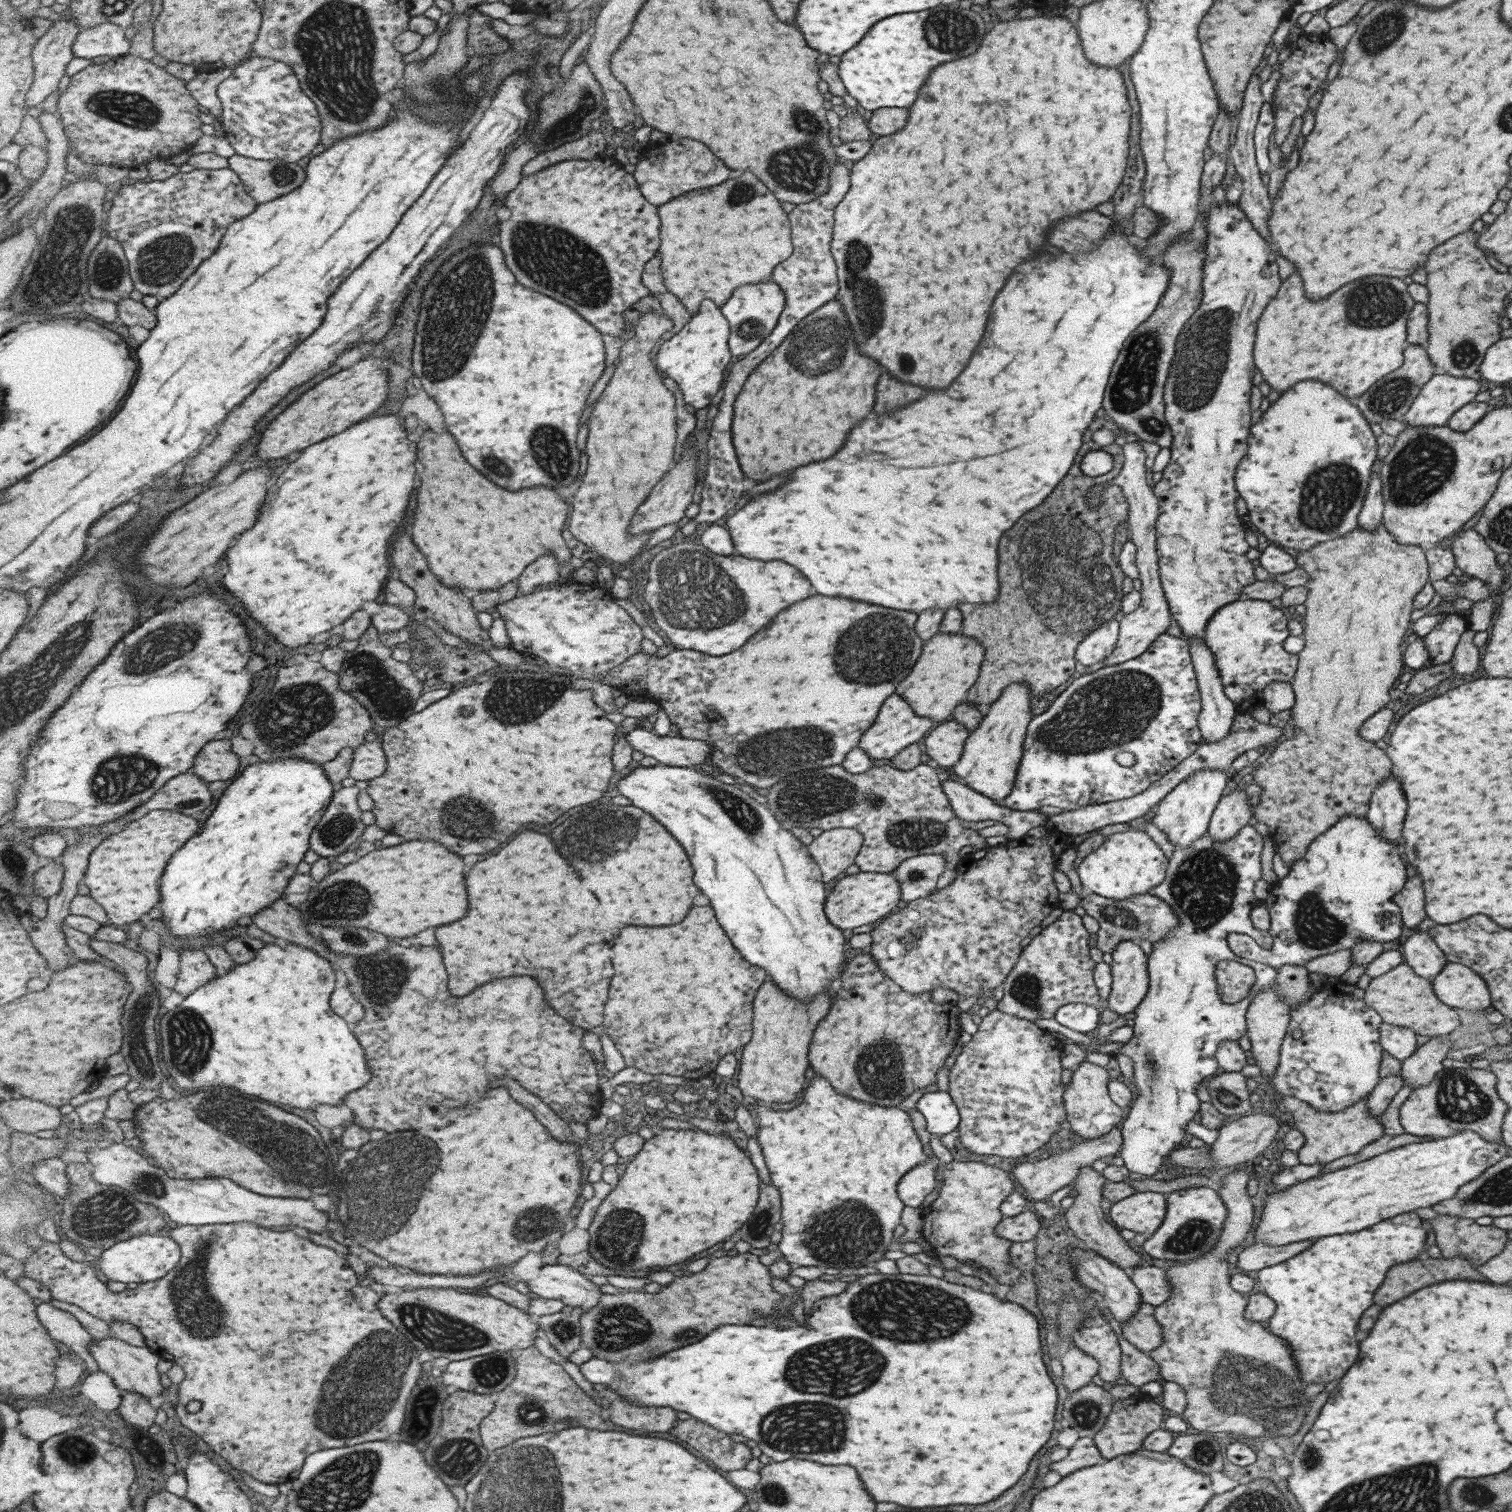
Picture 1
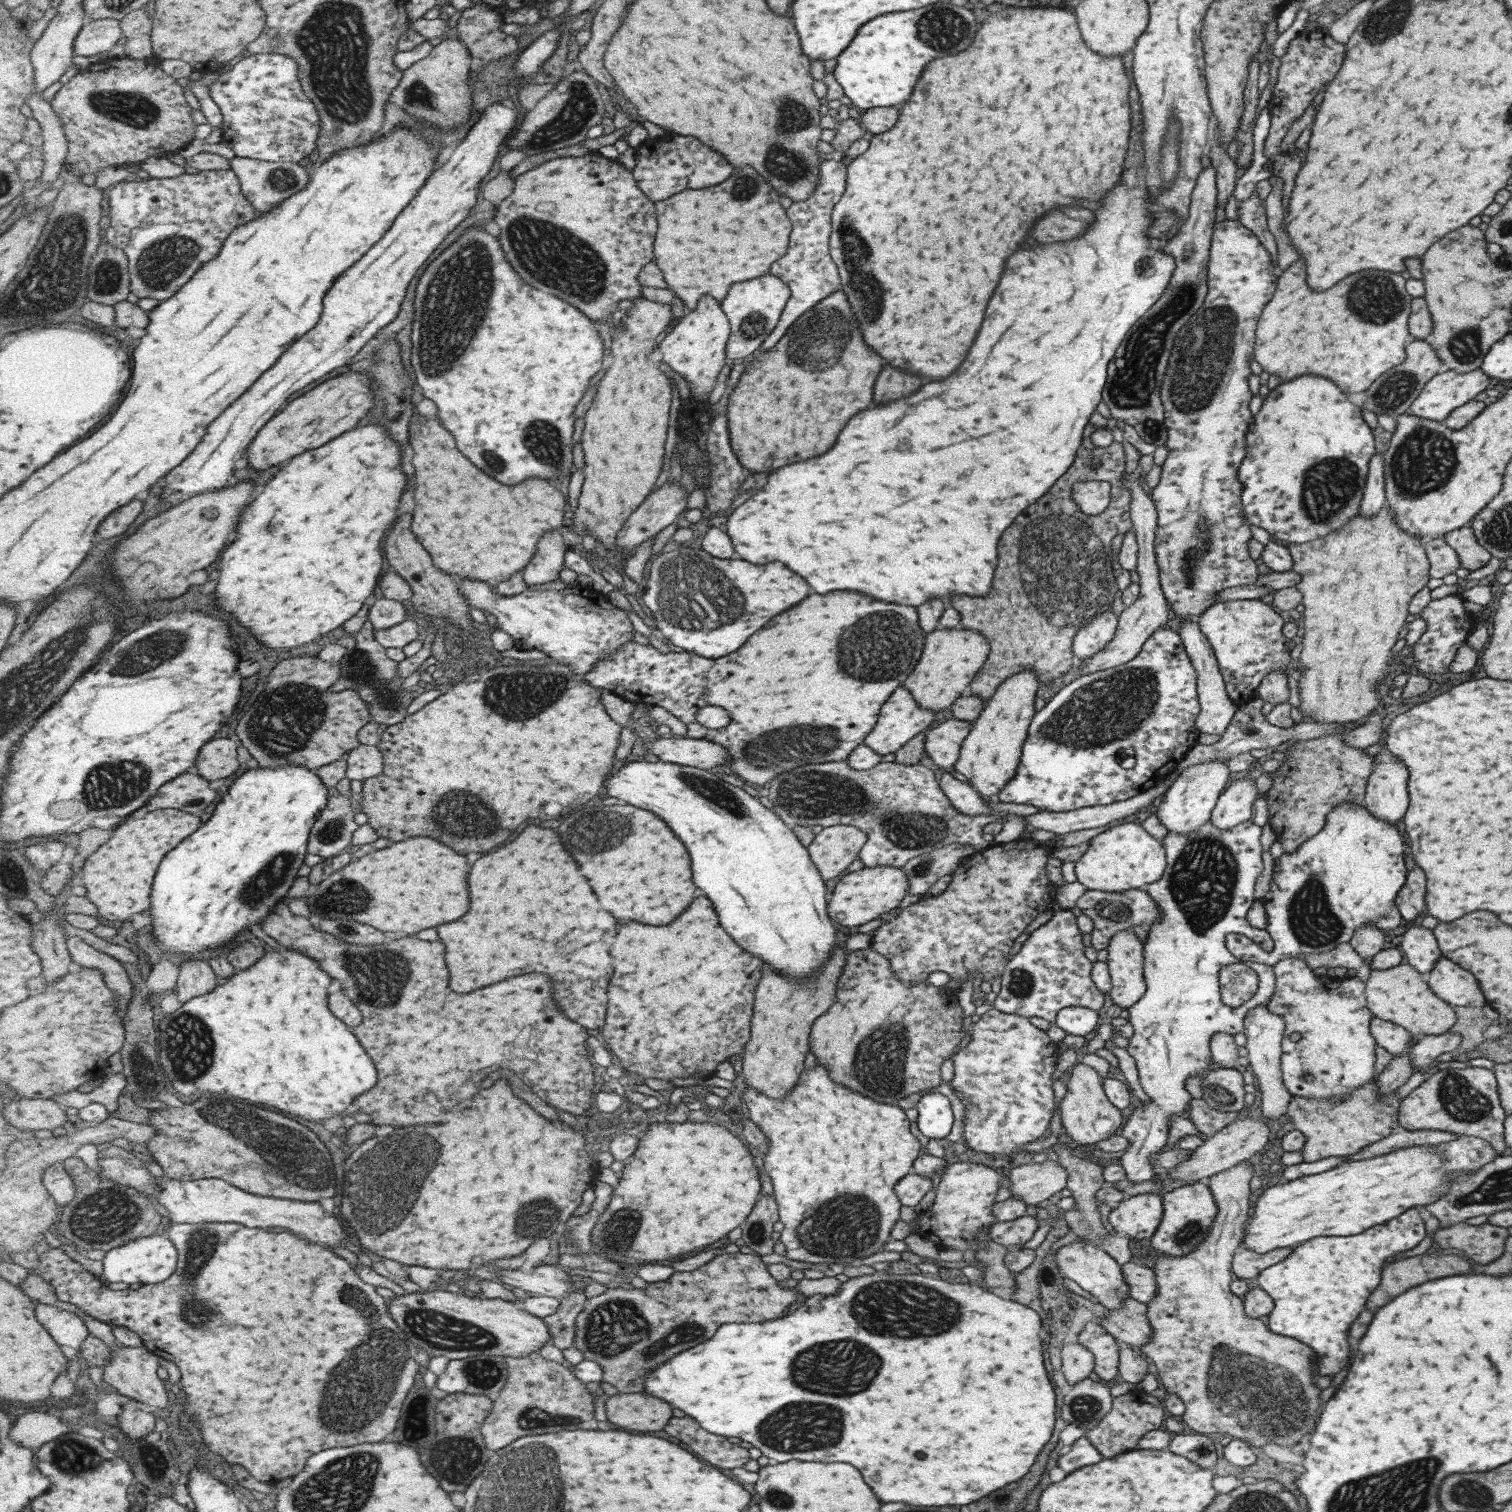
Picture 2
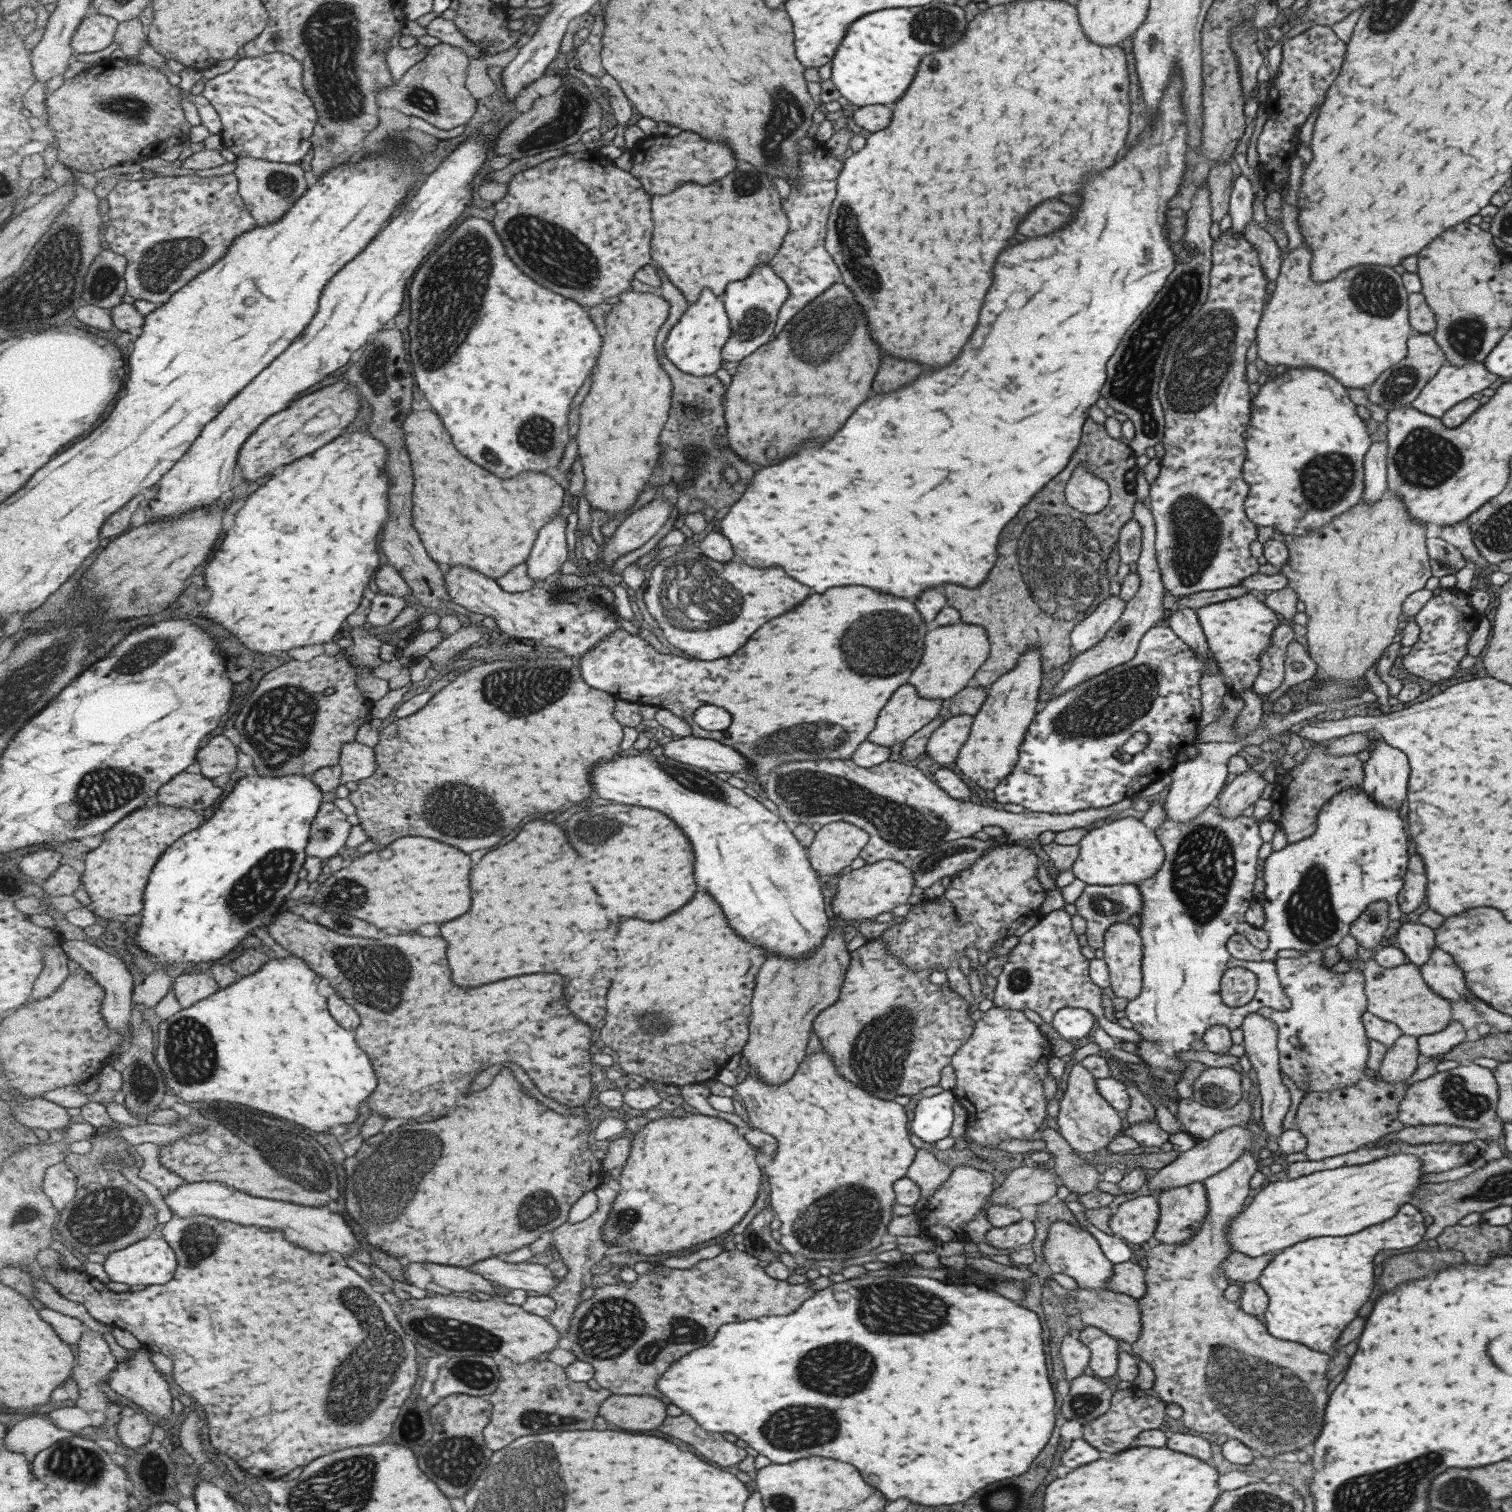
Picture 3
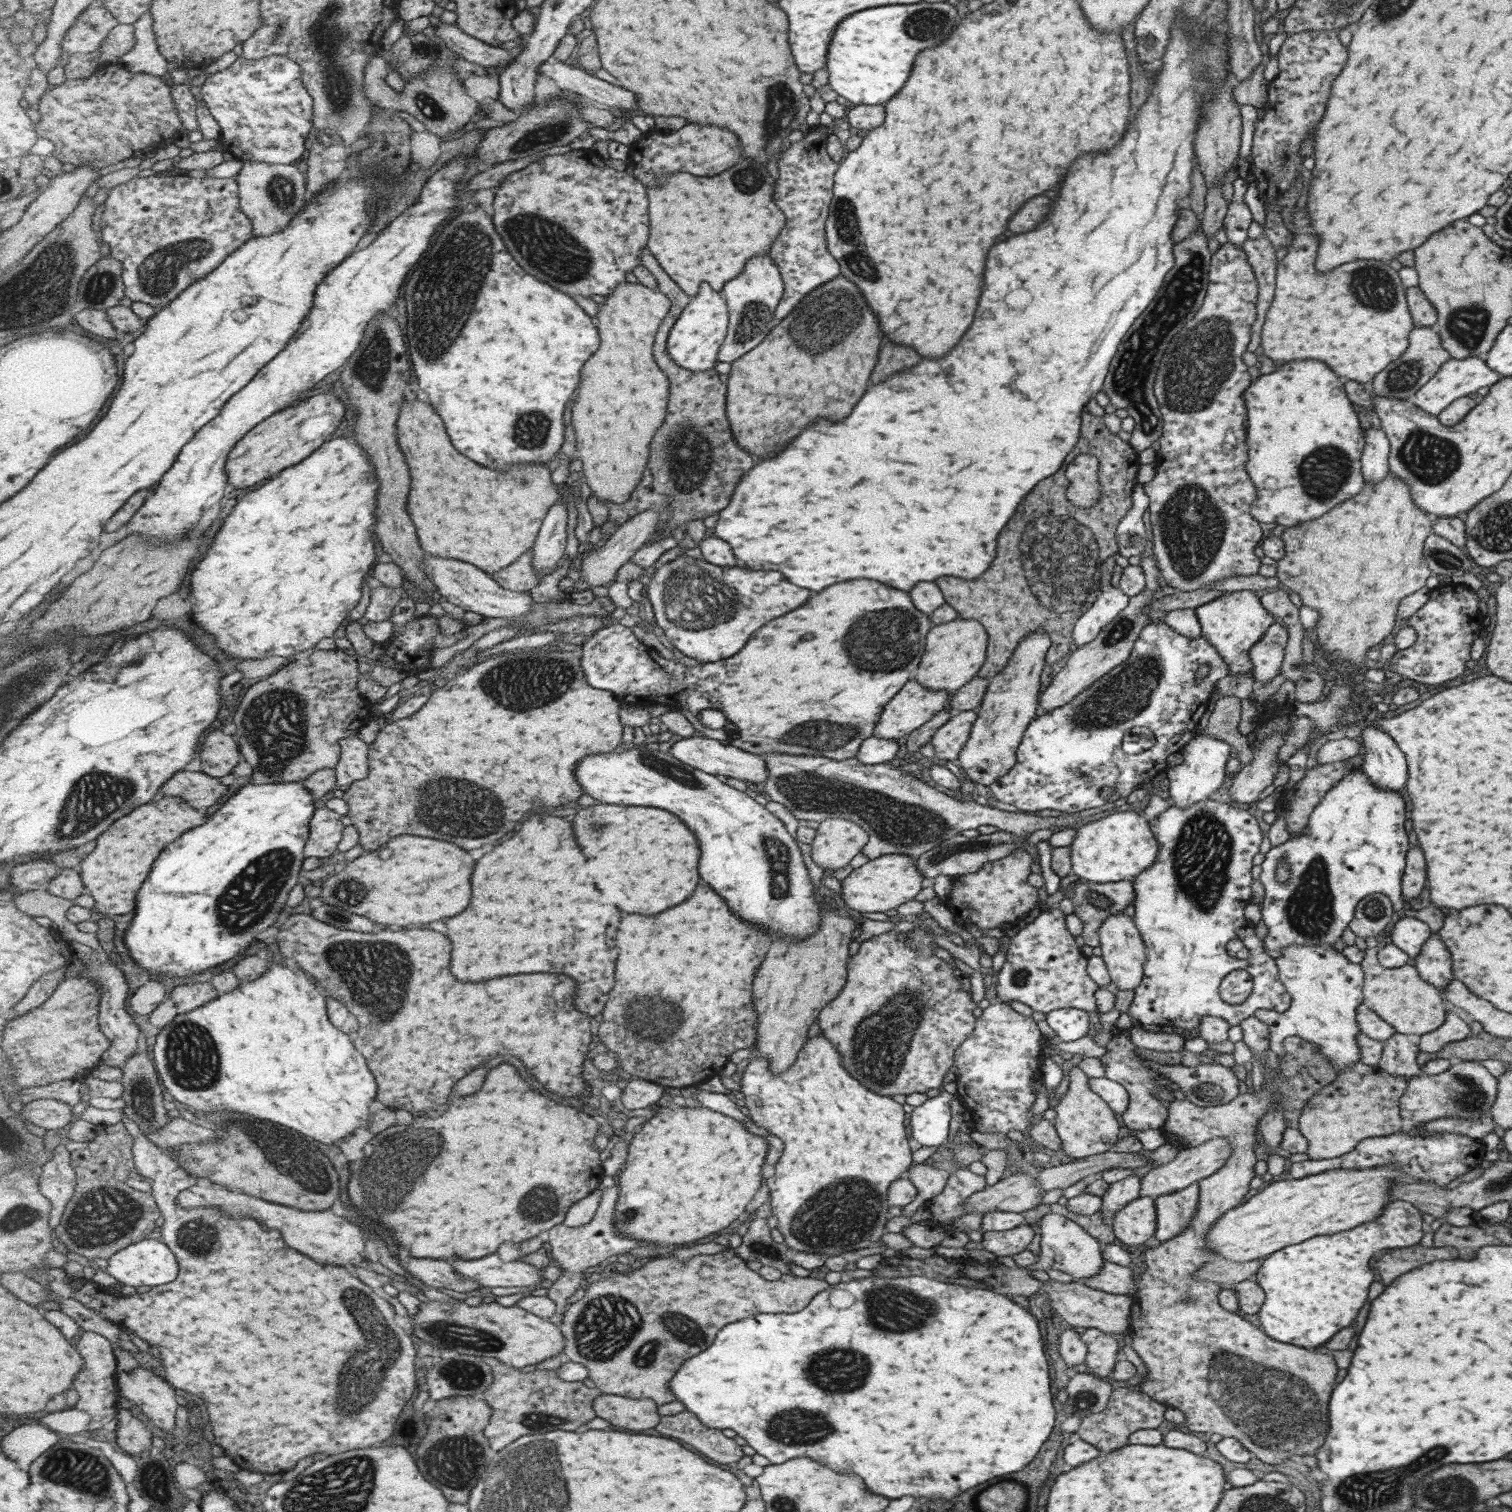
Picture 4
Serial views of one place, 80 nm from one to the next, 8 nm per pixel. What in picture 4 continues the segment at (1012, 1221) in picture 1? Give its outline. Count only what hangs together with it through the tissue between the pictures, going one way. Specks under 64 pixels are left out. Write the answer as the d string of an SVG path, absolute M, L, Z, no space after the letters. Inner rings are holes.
M1021 1224L1001 1232L982 1231L981 1248L997 1256L1013 1256L1025 1250L1035 1232L1031 1225Z

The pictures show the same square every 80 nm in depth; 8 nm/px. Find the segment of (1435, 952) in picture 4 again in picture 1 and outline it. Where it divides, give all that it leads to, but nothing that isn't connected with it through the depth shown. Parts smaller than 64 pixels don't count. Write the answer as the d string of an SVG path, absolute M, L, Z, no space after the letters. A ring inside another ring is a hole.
M1445 964L1431 984L1435 996L1449 1008L1482 1012L1491 1007L1483 979L1461 964Z

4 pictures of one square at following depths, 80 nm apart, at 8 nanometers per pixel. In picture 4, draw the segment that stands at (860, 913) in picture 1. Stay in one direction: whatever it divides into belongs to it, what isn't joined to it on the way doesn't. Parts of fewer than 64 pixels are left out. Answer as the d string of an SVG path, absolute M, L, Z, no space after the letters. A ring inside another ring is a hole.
M883 855L868 860L862 866L852 869L841 881L843 904L857 912L885 912L900 904L913 900L924 886L922 874L915 866L915 859L909 855Z

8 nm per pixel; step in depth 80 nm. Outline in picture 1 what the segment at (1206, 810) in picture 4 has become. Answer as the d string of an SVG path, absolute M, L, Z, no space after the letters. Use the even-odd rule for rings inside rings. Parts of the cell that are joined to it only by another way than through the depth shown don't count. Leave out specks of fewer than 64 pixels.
M1252 823L1245 825L1239 832L1235 833L1235 836L1228 838L1226 841L1219 842L1212 839L1205 831L1199 838L1192 840L1190 845L1186 847L1180 847L1179 845L1174 845L1171 858L1168 860L1168 865L1165 871L1165 878L1156 884L1153 888L1150 888L1149 894L1156 896L1159 900L1162 900L1169 908L1172 909L1173 914L1176 916L1178 923L1166 934L1164 939L1157 941L1157 944L1152 944L1151 952L1149 956L1146 956L1147 960L1147 975L1149 976L1149 988L1145 996L1137 1004L1137 1008L1133 1010L1135 1018L1133 1019L1133 1036L1120 1048L1117 1052L1125 1054L1131 1058L1133 1062L1133 1085L1137 1088L1138 1094L1131 1106L1127 1116L1125 1116L1124 1122L1121 1122L1120 1135L1122 1136L1122 1143L1120 1146L1119 1156L1124 1162L1124 1167L1130 1172L1130 1177L1142 1177L1142 1178L1152 1178L1158 1176L1157 1168L1159 1165L1165 1165L1165 1156L1167 1156L1172 1150L1175 1150L1175 1146L1181 1142L1181 1138L1185 1136L1183 1132L1183 1126L1191 1121L1196 1121L1198 1116L1198 1108L1200 1105L1200 1100L1197 1098L1197 1086L1201 1086L1210 1078L1215 1076L1214 1074L1220 1072L1218 1064L1214 1059L1215 1051L1217 1050L1218 1044L1223 1041L1236 1041L1240 1036L1243 1036L1246 1031L1245 1014L1248 1008L1248 999L1244 1002L1239 1002L1233 1005L1224 1005L1223 1002L1218 997L1215 992L1215 976L1213 976L1213 967L1219 963L1221 960L1231 960L1234 962L1239 962L1245 966L1249 966L1254 972L1255 983L1251 986L1251 995L1259 994L1261 991L1267 991L1271 987L1271 983L1274 982L1274 977L1277 974L1277 970L1273 967L1266 965L1261 965L1253 961L1247 961L1237 957L1229 947L1227 947L1227 942L1225 941L1225 936L1229 932L1238 932L1241 934L1247 934L1255 940L1255 943L1261 948L1271 948L1272 938L1269 936L1266 930L1257 930L1253 928L1252 922L1250 921L1249 913L1250 910L1259 903L1259 900L1255 899L1253 895L1253 884L1261 876L1261 862L1259 861L1259 852L1261 852L1262 837L1257 833L1257 830L1252 826Z

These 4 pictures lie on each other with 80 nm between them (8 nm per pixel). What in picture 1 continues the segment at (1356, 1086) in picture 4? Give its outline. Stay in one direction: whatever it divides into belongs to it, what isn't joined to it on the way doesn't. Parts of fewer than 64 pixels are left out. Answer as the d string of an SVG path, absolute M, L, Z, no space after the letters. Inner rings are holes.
M1365 1095L1355 1102L1355 1104L1351 1104L1350 1107L1343 1108L1342 1111L1326 1113L1318 1111L1316 1108L1309 1107L1306 1102L1296 1099L1295 1097L1282 1096L1282 1105L1284 1106L1283 1113L1287 1117L1288 1126L1302 1132L1304 1136L1303 1146L1295 1152L1299 1164L1308 1165L1321 1163L1322 1165L1326 1165L1328 1162L1341 1158L1342 1156L1356 1154L1356 1152L1359 1152L1366 1144L1372 1143L1383 1135L1382 1120L1380 1119L1381 1114L1379 1114L1377 1118L1368 1115L1367 1101L1368 1095Z

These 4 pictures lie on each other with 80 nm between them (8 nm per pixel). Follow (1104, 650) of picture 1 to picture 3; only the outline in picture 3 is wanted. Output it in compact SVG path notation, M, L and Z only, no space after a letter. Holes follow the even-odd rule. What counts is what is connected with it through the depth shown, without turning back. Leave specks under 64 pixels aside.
M1119 596L1105 598L1099 606L1095 607L1086 617L1083 617L1070 632L1070 645L1073 654L1086 651L1110 629L1110 626L1119 618L1126 602Z

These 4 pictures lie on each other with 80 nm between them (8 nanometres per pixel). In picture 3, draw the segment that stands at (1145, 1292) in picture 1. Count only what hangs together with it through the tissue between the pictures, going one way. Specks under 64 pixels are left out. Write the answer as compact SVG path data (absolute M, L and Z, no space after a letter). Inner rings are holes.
M1133 1260L1119 1264L1112 1263L1112 1275L1109 1275L1106 1280L1106 1288L1109 1291L1121 1293L1137 1300L1144 1293L1143 1275L1144 1270Z

